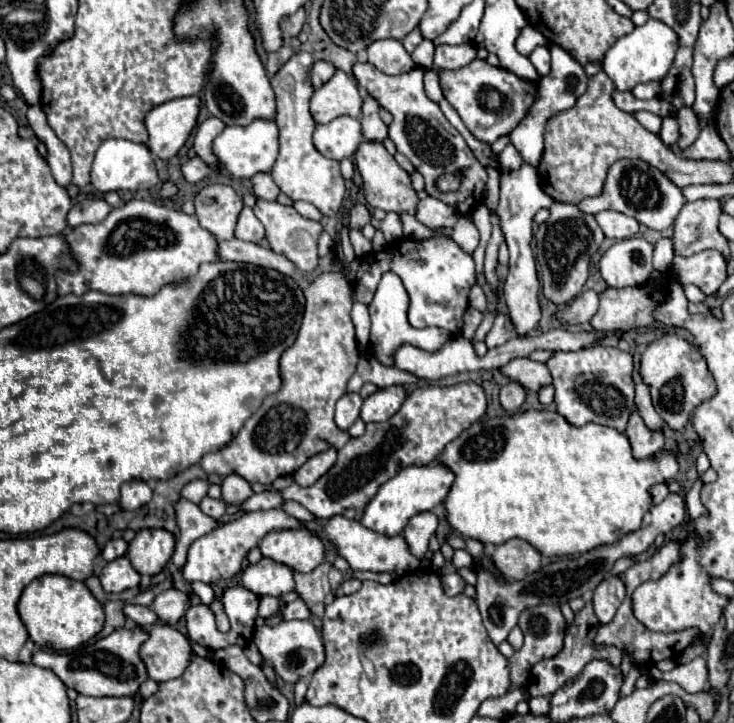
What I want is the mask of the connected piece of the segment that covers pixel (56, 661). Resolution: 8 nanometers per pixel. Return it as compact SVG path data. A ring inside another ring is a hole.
M123 626L113 630L107 638L101 638L91 646L83 646L83 652L75 652L75 656L39 650L33 656L33 664L55 672L67 688L73 688L79 694L113 696L113 698L137 696L139 686L149 678L145 662L139 656L139 648L147 638L149 634L141 626L135 626L135 628Z

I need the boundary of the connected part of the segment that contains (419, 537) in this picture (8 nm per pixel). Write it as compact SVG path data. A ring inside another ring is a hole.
M433 512L415 514L407 522L407 526L403 530L403 538L407 540L409 550L411 550L413 556L423 558L423 554L429 550L429 540L437 530L437 522L439 520L437 520L437 516Z

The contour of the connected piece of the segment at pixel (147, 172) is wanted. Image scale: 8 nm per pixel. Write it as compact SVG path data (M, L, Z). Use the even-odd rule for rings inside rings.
M109 138L99 146L99 150L95 154L93 168L91 168L91 184L99 192L105 194L111 190L131 190L131 192L147 190L147 188L153 188L157 182L159 182L159 178L157 178L155 162L153 162L153 156L145 144Z

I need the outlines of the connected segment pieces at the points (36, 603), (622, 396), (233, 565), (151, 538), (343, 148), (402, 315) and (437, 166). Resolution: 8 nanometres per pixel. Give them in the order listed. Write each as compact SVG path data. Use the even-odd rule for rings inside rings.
M45 574L45 576L33 580L23 590L19 604L17 604L17 612L29 632L29 640L35 642L37 646L49 648L49 650L73 650L73 648L81 646L83 642L87 642L89 638L93 638L95 634L99 634L103 628L103 622L105 622L103 606L101 606L101 602L95 600L95 596L89 592L89 588L83 582L71 580L71 578L59 576L59 574Z
M597 344L577 352L553 352L545 364L553 376L559 414L563 414L575 426L597 422L625 432L629 414L635 406L635 390L631 380L633 358L629 352Z
M275 508L275 510L261 510L261 512L247 512L245 516L233 520L233 522L227 522L219 528L215 528L213 532L197 538L191 546L189 546L189 552L187 552L187 564L183 566L183 578L187 582L195 582L195 580L201 580L201 582L207 582L207 584L213 584L213 582L219 582L219 580L227 580L231 576L235 576L241 566L243 566L243 560L247 556L247 552L259 544L259 540L269 534L271 530L279 530L279 528L299 528L301 522L293 516L287 516L281 508Z
M143 528L129 544L127 556L139 574L157 574L169 562L175 546L175 536L169 530Z
M339 116L327 124L317 124L313 144L325 158L351 158L361 144L359 120L351 116Z
M383 274L379 288L375 292L375 298L369 306L369 314L371 314L371 356L381 362L383 366L395 366L395 350L399 350L399 346L415 346L427 352L439 352L443 348L443 344L447 342L447 338L451 338L449 332L439 330L439 328L425 328L425 330L415 330L409 322L407 322L407 306L409 306L409 296L407 290L401 282L401 278L397 274Z
M357 62L353 66L353 76L357 84L365 88L369 96L373 96L379 102L381 108L391 112L393 122L389 126L389 138L397 146L397 152L405 154L415 166L415 170L425 178L427 194L443 200L445 204L453 206L461 214L473 212L483 202L487 170L475 160L471 150L467 150L463 136L447 122L447 118L443 118L443 112L439 110L439 106L427 98L423 90L423 74L425 74L425 68L419 68L419 66L399 76L387 76L367 62L365 64ZM449 172L461 174L461 186L457 192L439 192L437 180Z

